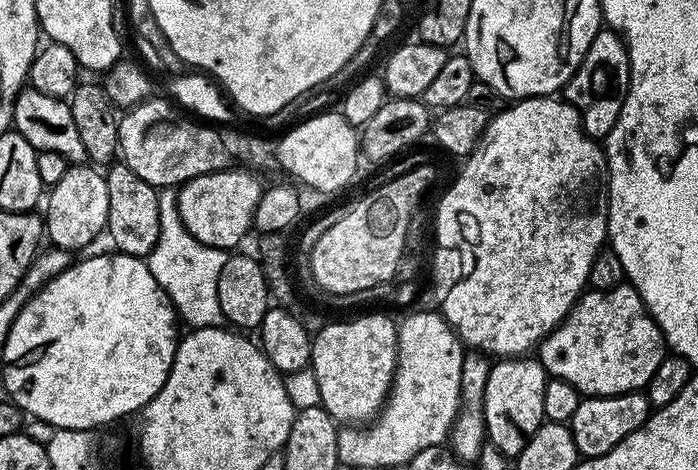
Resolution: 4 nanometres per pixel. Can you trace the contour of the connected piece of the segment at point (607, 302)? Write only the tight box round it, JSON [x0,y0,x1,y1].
[538,282,665,397]

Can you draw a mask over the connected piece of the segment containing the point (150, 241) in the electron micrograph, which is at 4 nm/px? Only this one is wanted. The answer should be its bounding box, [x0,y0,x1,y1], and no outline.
[104,162,160,257]

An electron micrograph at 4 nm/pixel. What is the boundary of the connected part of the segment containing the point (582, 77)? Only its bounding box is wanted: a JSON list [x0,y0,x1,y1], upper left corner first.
[562,27,631,141]

